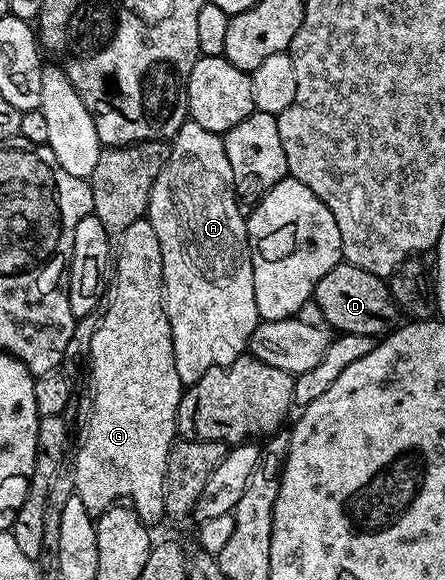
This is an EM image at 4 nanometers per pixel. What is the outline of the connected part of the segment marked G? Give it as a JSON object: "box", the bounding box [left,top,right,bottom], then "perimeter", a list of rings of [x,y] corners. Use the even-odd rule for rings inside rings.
{"box":[73,218,184,525],"perimeter":[[[149,218],[132,221],[132,225],[124,229],[116,243],[116,271],[117,267],[118,276],[112,279],[112,294],[98,319],[96,333],[92,333],[88,372],[94,400],[90,403],[90,416],[86,419],[86,432],[82,435],[78,455],[73,456],[74,494],[84,501],[84,509],[95,517],[119,501],[128,501],[143,523],[155,525],[163,522],[166,513],[166,466],[170,449],[176,442],[178,406],[184,384],[180,381],[180,373],[176,373],[172,329],[162,306],[160,241],[156,241],[156,229],[152,229]]]}

